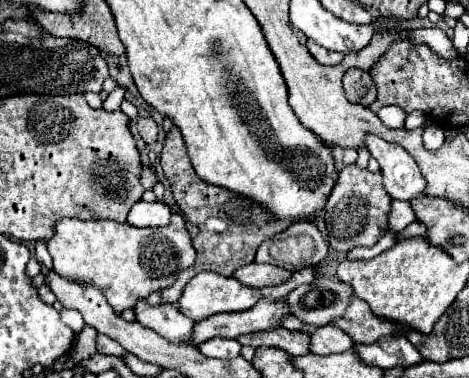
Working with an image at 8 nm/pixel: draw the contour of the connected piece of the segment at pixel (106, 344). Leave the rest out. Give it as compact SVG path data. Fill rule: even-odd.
M97 335L97 351L103 355L115 355L119 359L123 359L127 353L123 351L123 347L119 347L111 337L107 335Z

